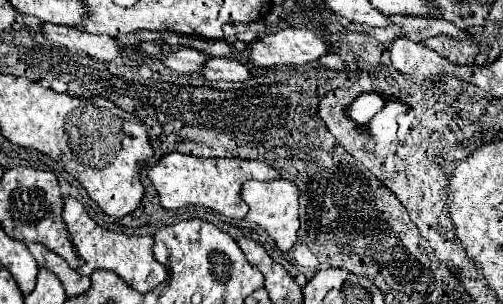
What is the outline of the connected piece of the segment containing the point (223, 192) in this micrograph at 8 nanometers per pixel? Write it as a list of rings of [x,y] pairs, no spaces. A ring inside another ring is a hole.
[[[180,152],[164,156],[156,166],[148,170],[154,188],[158,190],[160,204],[166,210],[182,206],[206,206],[230,218],[244,218],[248,214],[246,202],[242,202],[240,190],[246,180],[274,180],[280,174],[266,162],[242,160],[242,158],[196,158]]]

